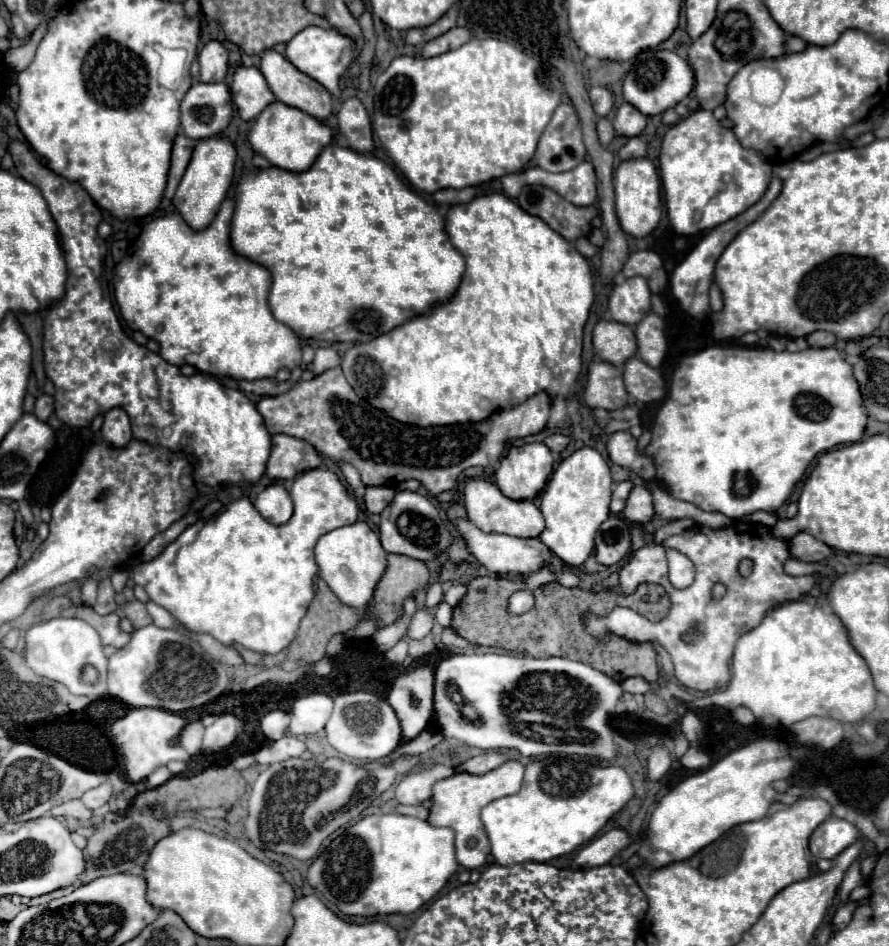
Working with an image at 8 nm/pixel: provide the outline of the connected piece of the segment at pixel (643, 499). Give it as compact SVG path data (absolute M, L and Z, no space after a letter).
M634 486L634 490L628 496L624 516L632 522L646 524L654 518L654 504L652 504L652 492L646 486Z

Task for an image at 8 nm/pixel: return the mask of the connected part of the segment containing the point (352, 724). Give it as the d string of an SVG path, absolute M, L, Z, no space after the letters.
M352 692L334 698L334 712L326 724L326 738L340 754L354 760L372 762L388 756L400 744L402 728L394 708L386 700L370 692Z

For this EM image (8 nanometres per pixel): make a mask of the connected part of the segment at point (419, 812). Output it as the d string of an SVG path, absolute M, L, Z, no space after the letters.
M398 806L396 812L406 814L406 816L414 816L414 818L420 818L420 820L428 818L428 810L424 806Z

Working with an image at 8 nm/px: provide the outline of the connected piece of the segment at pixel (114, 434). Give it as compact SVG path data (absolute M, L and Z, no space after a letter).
M114 408L104 416L102 424L102 438L112 446L112 448L124 448L132 440L130 432L130 420L128 414L122 408Z

